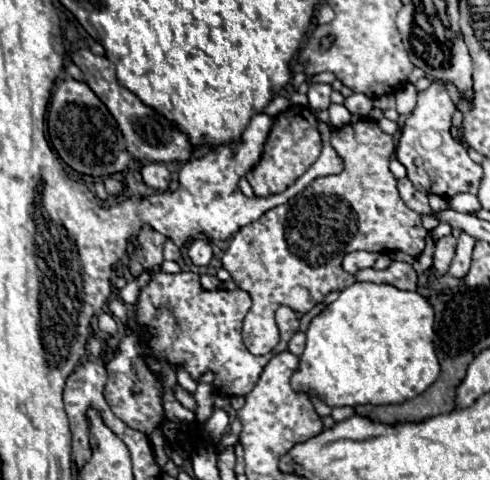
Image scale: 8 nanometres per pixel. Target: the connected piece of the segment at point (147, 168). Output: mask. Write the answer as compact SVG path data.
M149 162L141 168L143 182L155 190L167 190L169 188L169 170L161 162Z

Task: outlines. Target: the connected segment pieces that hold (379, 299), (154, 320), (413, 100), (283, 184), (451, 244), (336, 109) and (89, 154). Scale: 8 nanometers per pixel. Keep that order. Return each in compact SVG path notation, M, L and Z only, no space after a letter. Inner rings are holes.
M355 282L341 290L339 298L315 316L307 330L307 346L301 356L299 372L293 376L293 388L327 398L327 406L357 404L399 404L423 394L439 376L441 366L435 354L433 330L435 310L419 292L399 290L391 284Z
M145 226L139 232L137 240L139 240L139 248L133 254L129 268L133 276L145 268L153 272L153 280L141 290L139 304L137 304L137 320L143 326L149 326L153 332L153 338L147 344L147 348L157 358L165 356L165 360L171 366L183 364L195 380L205 370L215 372L215 388L219 394L225 394L225 396L249 394L253 386L257 384L265 364L275 354L287 350L289 340L299 330L297 314L291 308L281 306L275 312L277 326L281 330L281 342L273 348L273 352L265 356L251 356L251 352L243 346L243 338L241 338L243 318L251 308L249 294L239 288L233 292L229 290L207 292L199 286L197 274L163 274L157 268L163 262L163 244L167 238Z
M405 84L395 92L395 98L397 98L397 112L401 116L409 116L417 106L417 88L413 84Z
M291 106L275 118L273 128L265 142L263 156L259 164L253 170L249 170L247 180L257 196L283 192L317 160L319 152L321 152L321 136L317 130L315 114L307 106Z
M449 234L443 236L435 242L435 254L433 254L433 268L437 270L437 274L445 274L449 270L449 264L453 260L453 252L455 252L455 244L457 240Z
M331 104L329 106L329 116L331 116L331 124L335 128L341 128L341 126L351 122L351 112L343 104Z
M65 78L55 86L47 114L47 128L49 140L61 160L77 172L89 176L109 176L127 168L129 152L125 150L125 138L107 106L85 82Z

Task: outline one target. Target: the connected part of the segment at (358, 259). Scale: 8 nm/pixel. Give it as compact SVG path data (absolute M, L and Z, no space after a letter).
M351 252L343 258L343 268L351 274L363 270L363 268L371 268L375 264L375 260L379 258L381 254L377 252Z

